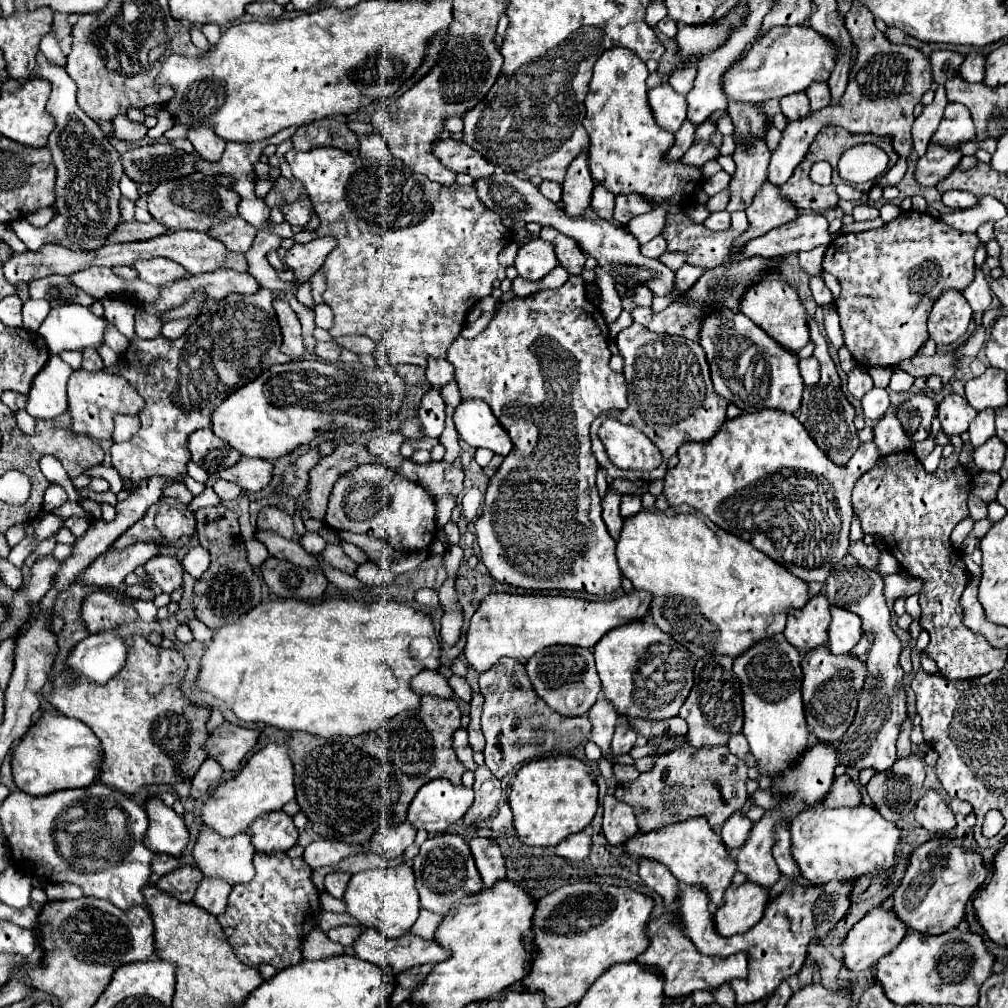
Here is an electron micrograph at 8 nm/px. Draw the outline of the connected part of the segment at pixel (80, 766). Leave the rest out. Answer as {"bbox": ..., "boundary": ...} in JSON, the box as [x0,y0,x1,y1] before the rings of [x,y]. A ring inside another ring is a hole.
{"bbox":[13,712,103,796],"boundary":[[[45,712],[37,724],[33,724],[19,746],[13,750],[13,780],[19,790],[31,796],[43,796],[67,788],[85,788],[99,776],[99,764],[103,762],[101,742],[89,726],[75,718],[57,716]]]}

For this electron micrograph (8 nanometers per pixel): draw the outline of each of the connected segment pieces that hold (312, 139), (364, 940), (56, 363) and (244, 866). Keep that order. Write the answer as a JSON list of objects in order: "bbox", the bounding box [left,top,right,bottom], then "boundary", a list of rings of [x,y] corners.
[{"bbox":[291,118,359,152],"boundary":[[[323,118],[323,120],[315,120],[311,124],[299,126],[299,130],[293,134],[291,140],[297,150],[333,146],[333,148],[351,152],[351,150],[359,148],[359,138],[347,128],[347,124],[333,120],[333,118]]]},{"bbox":[355,928,451,972],"boundary":[[[375,928],[363,930],[355,942],[355,954],[361,960],[369,960],[393,972],[403,972],[419,964],[437,964],[451,956],[451,952],[437,944],[437,940],[423,940],[413,932],[389,940]]]},{"bbox":[27,356,71,420],"boundary":[[[51,356],[49,364],[35,376],[33,388],[27,400],[27,412],[33,418],[49,420],[57,418],[67,410],[67,392],[65,384],[71,376],[71,366],[65,364],[59,356]]]},{"bbox":[193,826,255,884],"boundary":[[[209,826],[201,828],[193,848],[197,866],[205,876],[225,876],[231,884],[253,878],[253,854],[255,850],[251,834],[241,832],[237,836],[225,838]]]}]

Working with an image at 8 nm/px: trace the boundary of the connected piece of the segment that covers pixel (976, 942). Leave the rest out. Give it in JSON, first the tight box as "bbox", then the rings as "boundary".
{"bbox":[877,928,995,1006],"boundary":[[[953,928],[939,936],[909,932],[897,948],[877,962],[877,980],[889,1000],[899,1006],[913,1002],[977,1006],[979,988],[989,978],[995,956],[989,952],[983,936],[961,928]]]}

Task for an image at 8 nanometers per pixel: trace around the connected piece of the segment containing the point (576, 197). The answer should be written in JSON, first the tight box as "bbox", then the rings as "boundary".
{"bbox":[563,156,593,216],"boundary":[[[577,156],[569,166],[563,184],[563,200],[567,216],[583,216],[583,212],[591,206],[591,192],[593,192],[593,178],[589,172],[587,156]]]}

